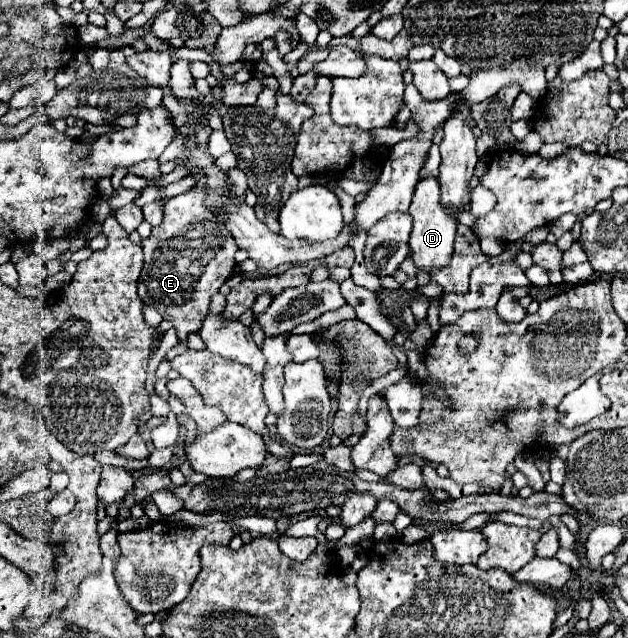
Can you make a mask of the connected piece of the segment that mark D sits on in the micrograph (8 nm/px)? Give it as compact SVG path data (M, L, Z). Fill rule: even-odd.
M422 177L418 181L408 213L414 217L414 227L410 233L410 257L414 259L414 265L424 267L426 271L434 267L444 267L452 257L458 221L452 209L440 203L440 183L436 177Z

